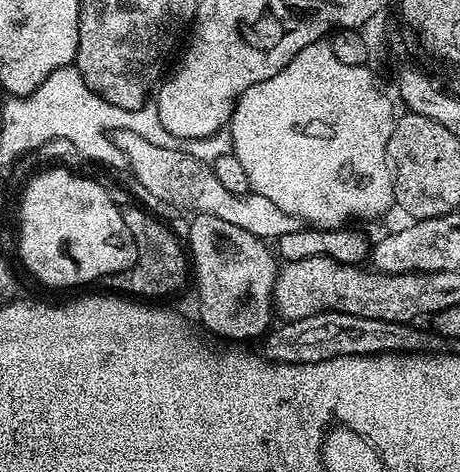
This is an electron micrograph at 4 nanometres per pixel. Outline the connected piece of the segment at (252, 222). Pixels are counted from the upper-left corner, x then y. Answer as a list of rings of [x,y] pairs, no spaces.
[[[122,130],[115,135],[117,148],[124,154],[127,169],[132,169],[135,181],[142,188],[146,188],[151,195],[158,196],[165,207],[177,206],[180,210],[192,210],[196,214],[209,214],[227,220],[238,228],[250,232],[250,236],[265,240],[275,240],[286,236],[286,232],[298,232],[302,229],[302,221],[298,216],[282,212],[278,204],[266,200],[266,196],[249,192],[239,194],[230,192],[214,176],[211,165],[201,162],[187,149],[177,148],[175,145],[159,147],[149,140],[144,140],[136,132]]]

